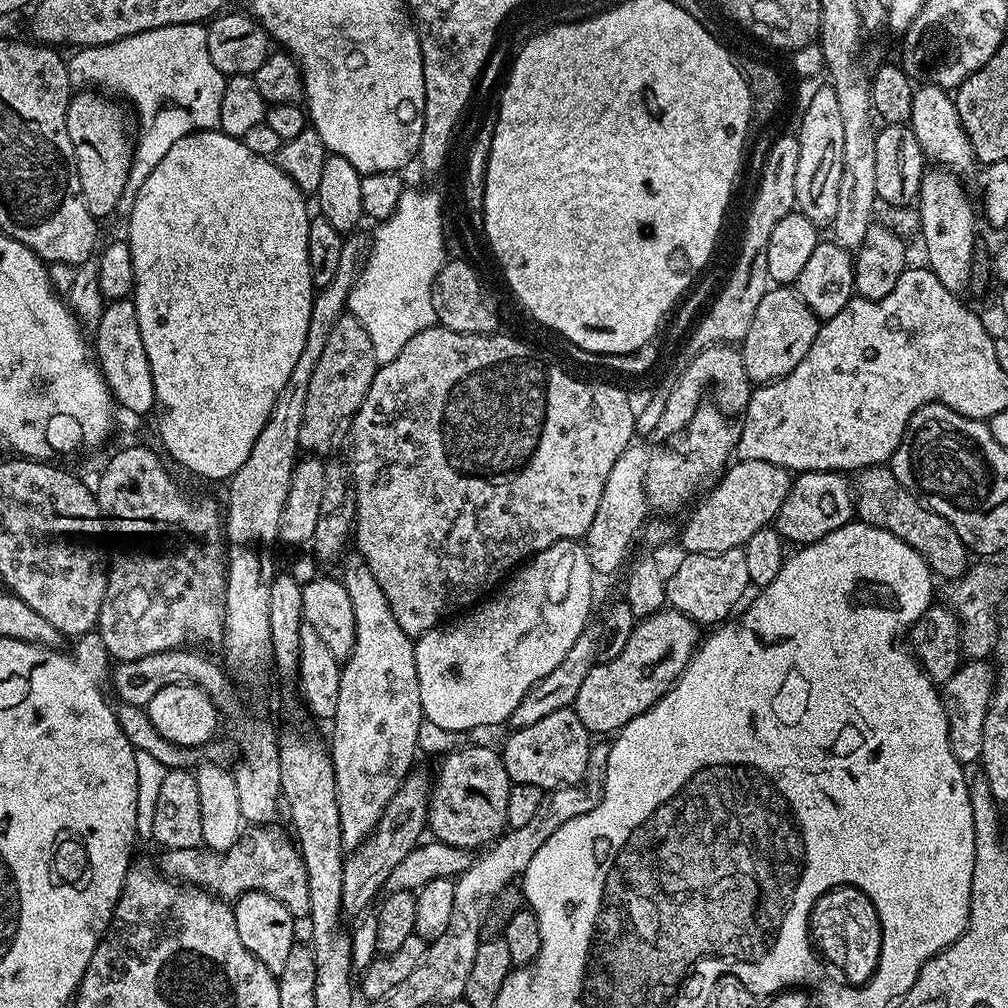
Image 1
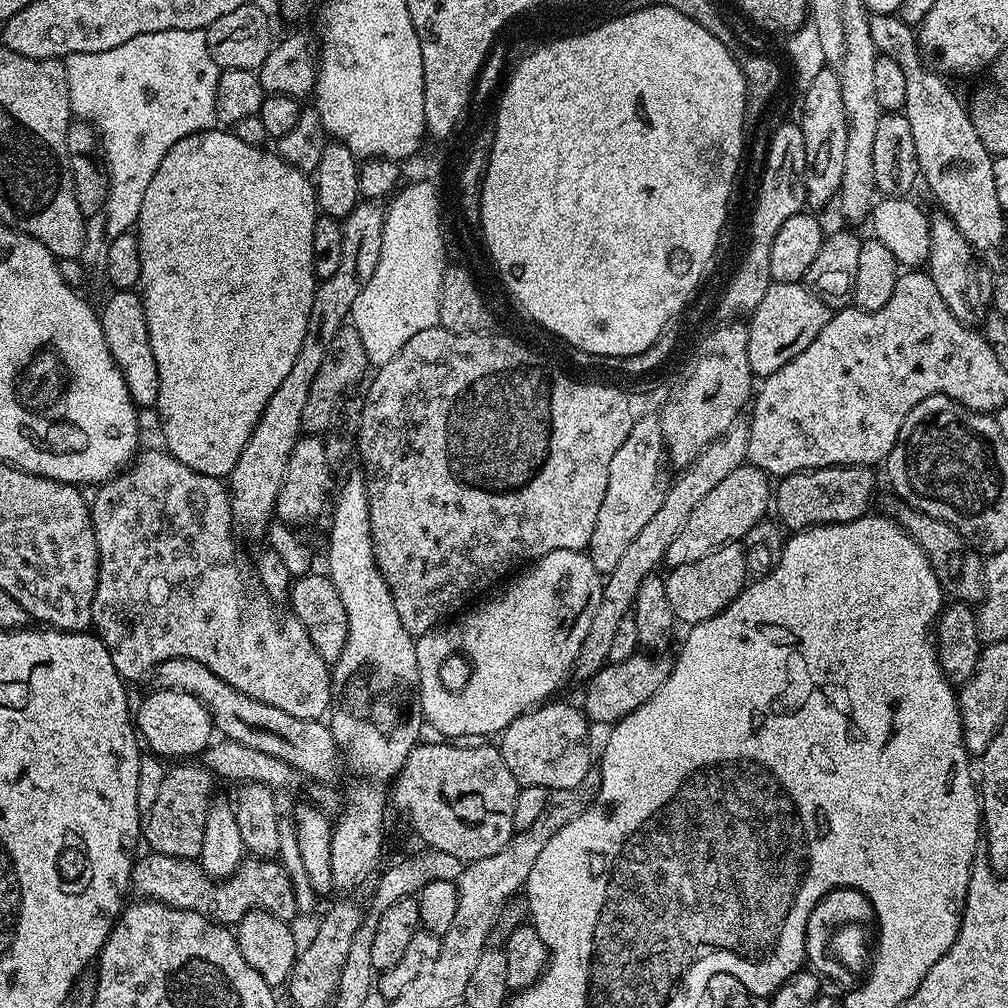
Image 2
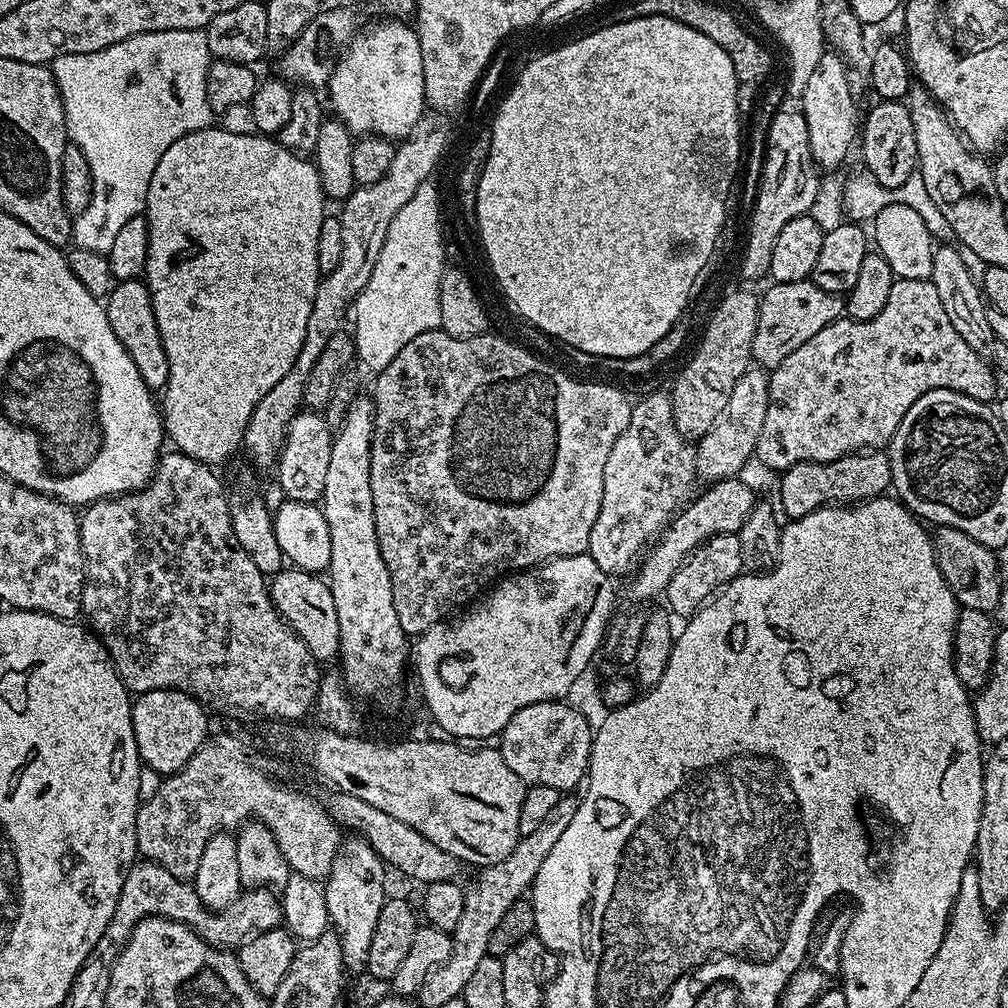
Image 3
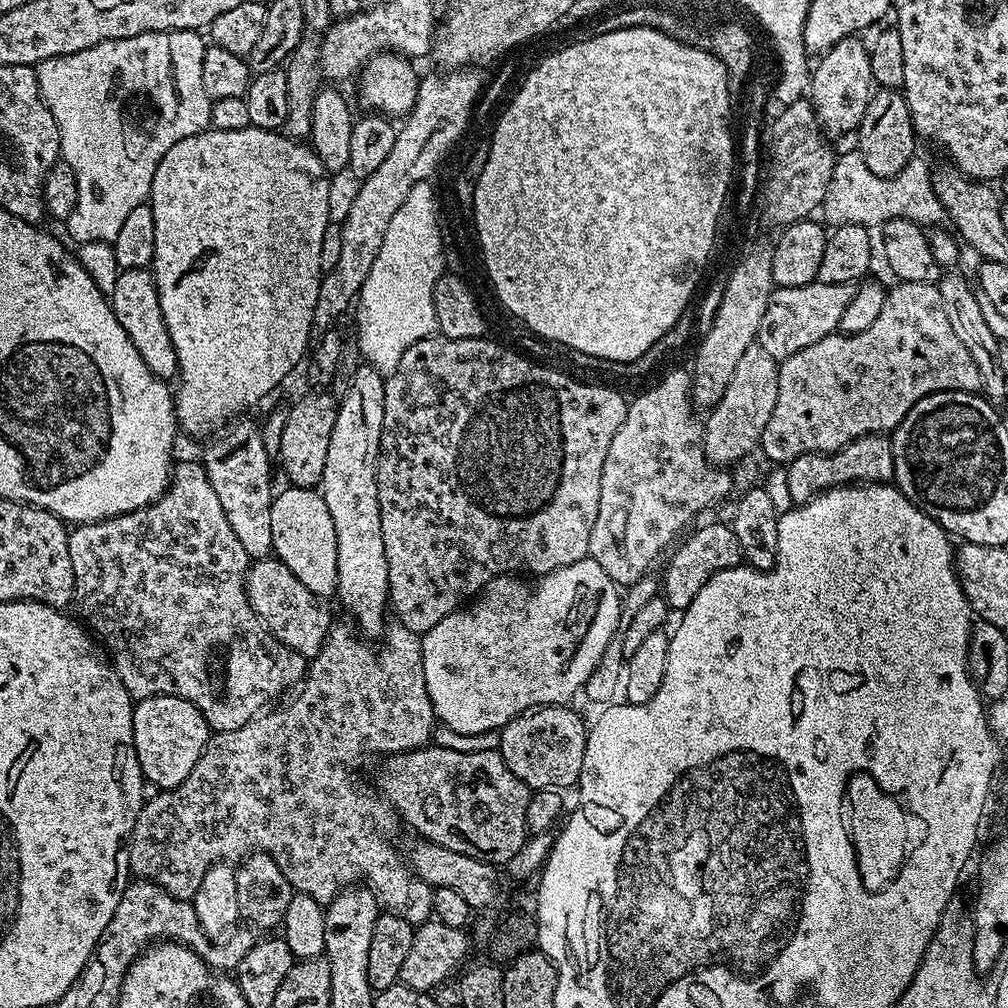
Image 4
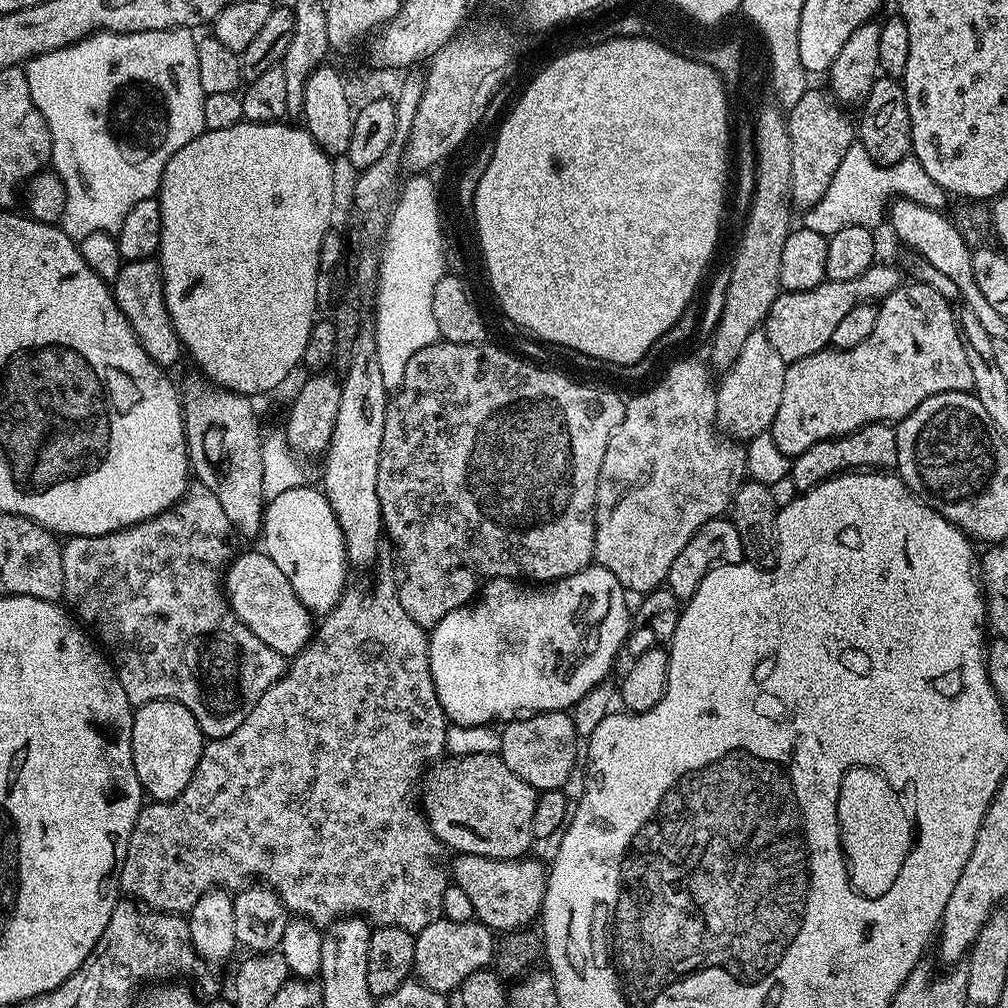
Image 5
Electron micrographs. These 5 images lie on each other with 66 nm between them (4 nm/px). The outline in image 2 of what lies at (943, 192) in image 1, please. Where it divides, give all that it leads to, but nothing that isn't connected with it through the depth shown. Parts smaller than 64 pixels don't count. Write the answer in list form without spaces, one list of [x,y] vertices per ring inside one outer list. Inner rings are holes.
[[[943,214],[933,215],[929,219],[929,256],[926,261],[928,277],[938,286],[938,294],[942,294],[942,302],[950,306],[950,314],[958,318],[958,322],[969,326],[980,326],[984,320],[984,304],[986,308],[986,292],[980,289],[980,276],[976,273],[976,260],[970,242],[958,230],[958,226]]]

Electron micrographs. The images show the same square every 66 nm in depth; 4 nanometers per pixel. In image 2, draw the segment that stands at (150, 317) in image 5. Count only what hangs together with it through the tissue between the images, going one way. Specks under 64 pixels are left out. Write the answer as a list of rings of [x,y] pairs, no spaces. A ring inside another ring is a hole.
[[[116,290],[113,296],[104,304],[104,309],[99,309],[102,334],[106,338],[106,346],[122,374],[122,378],[128,387],[130,398],[135,402],[137,409],[155,409],[158,398],[158,362],[154,362],[154,350],[150,350],[150,330],[146,330],[146,310],[144,309],[144,297],[136,290]]]

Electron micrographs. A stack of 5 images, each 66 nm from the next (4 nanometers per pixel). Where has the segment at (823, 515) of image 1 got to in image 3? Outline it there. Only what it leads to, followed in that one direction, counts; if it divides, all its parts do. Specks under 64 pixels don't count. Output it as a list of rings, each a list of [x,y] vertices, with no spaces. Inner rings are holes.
[[[865,450],[834,462],[798,462],[783,469],[779,476],[778,508],[783,515],[785,512],[788,520],[797,520],[819,508],[865,504],[885,495],[892,488],[892,471],[887,451],[884,450]]]

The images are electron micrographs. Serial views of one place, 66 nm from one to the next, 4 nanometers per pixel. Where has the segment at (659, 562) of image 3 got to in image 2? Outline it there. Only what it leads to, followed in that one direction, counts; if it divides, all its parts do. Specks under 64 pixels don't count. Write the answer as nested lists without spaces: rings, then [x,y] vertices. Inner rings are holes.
[[[749,464],[739,467],[729,477],[718,482],[694,508],[677,537],[671,542],[665,563],[672,568],[688,565],[724,544],[741,541],[758,521],[765,519],[771,504],[772,484],[767,473]]]

